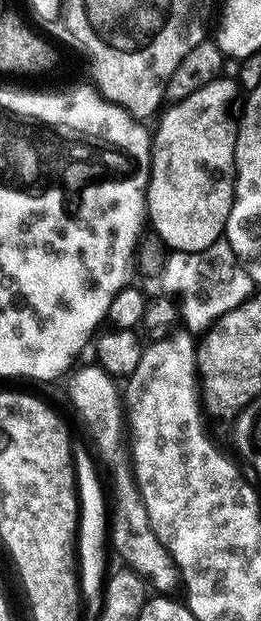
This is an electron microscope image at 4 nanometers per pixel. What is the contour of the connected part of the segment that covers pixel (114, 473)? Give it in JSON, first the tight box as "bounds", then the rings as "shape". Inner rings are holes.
{"bounds":[68,364,179,595],"shape":[[[96,364],[80,366],[78,365],[68,375],[69,402],[73,405],[74,412],[81,417],[82,424],[89,429],[89,434],[93,437],[92,449],[103,470],[105,465],[105,470],[109,473],[107,498],[111,503],[111,509],[108,511],[107,538],[111,543],[112,553],[114,550],[125,561],[122,563],[128,569],[134,570],[144,578],[152,589],[154,586],[157,589],[154,591],[158,595],[172,595],[174,593],[172,590],[176,586],[178,589],[179,575],[176,566],[173,565],[172,556],[151,528],[151,520],[147,516],[143,496],[137,487],[137,477],[133,474],[131,454],[127,449],[127,410],[123,405],[122,387],[118,379],[108,374],[101,366]]]}

